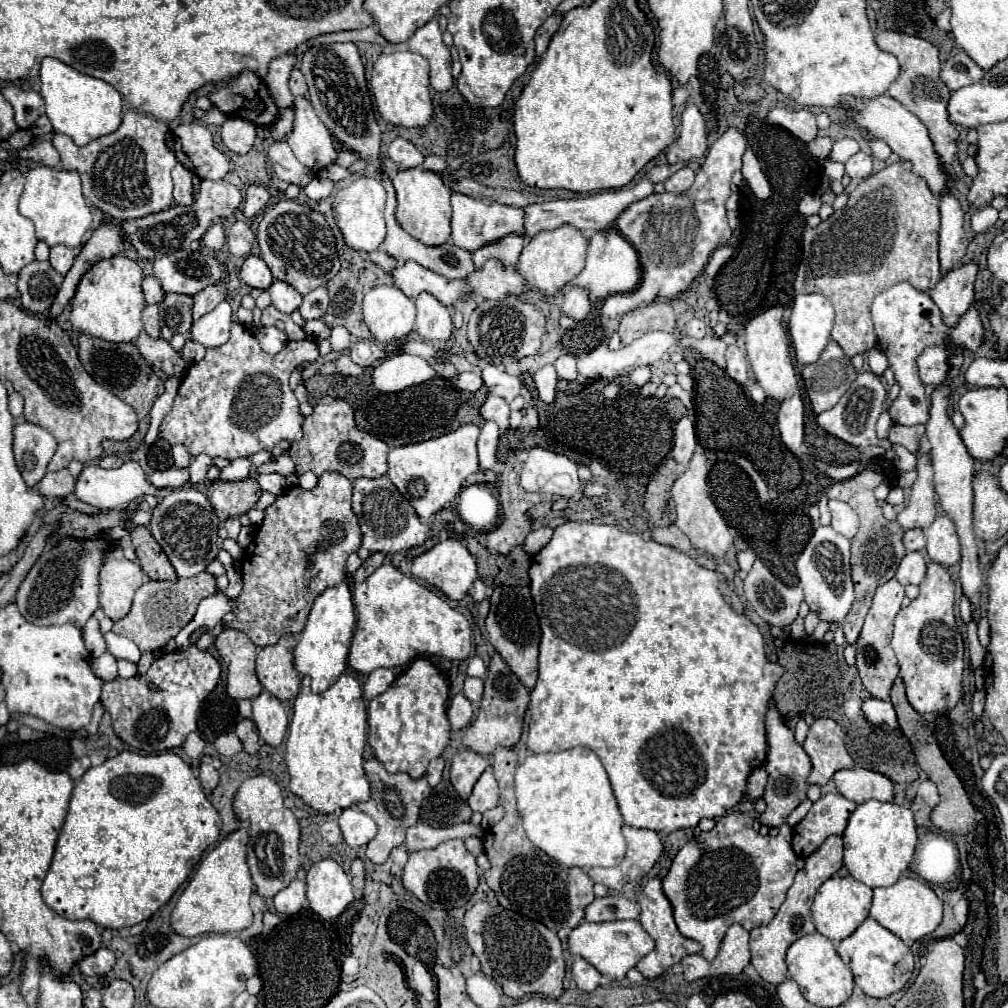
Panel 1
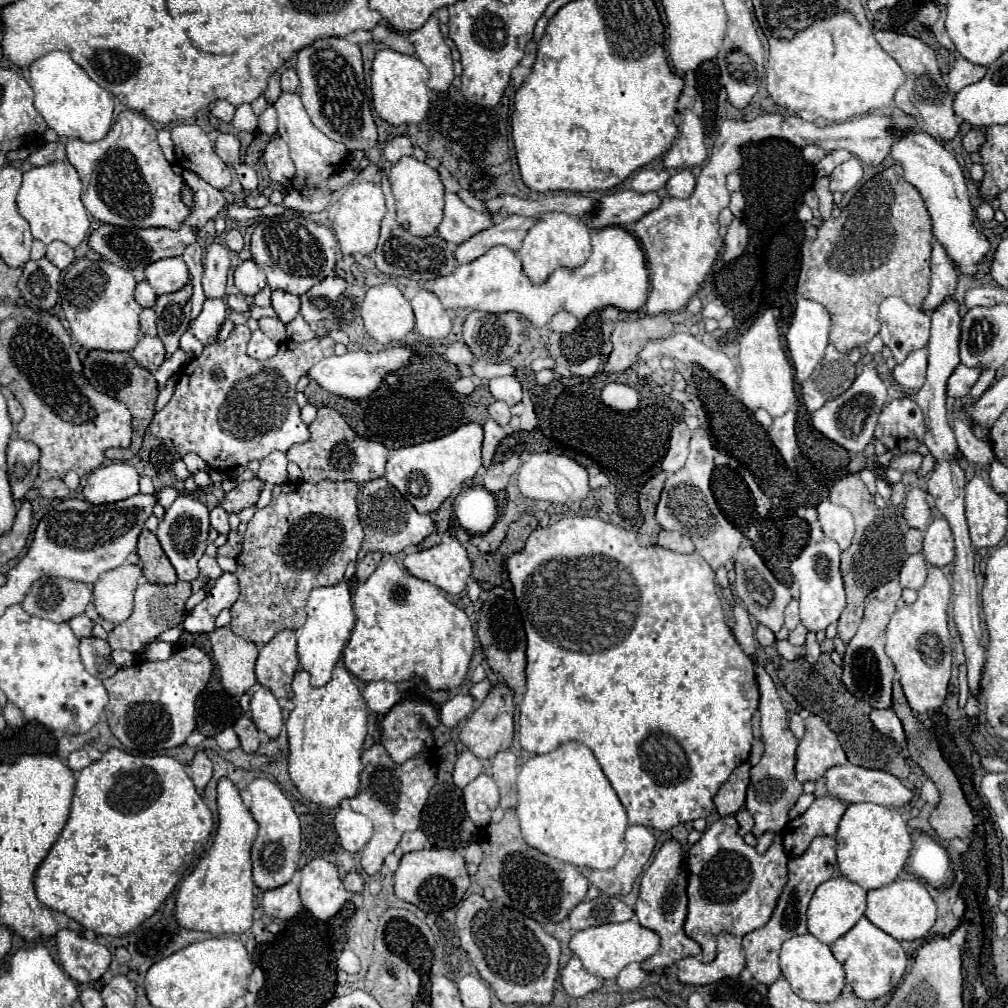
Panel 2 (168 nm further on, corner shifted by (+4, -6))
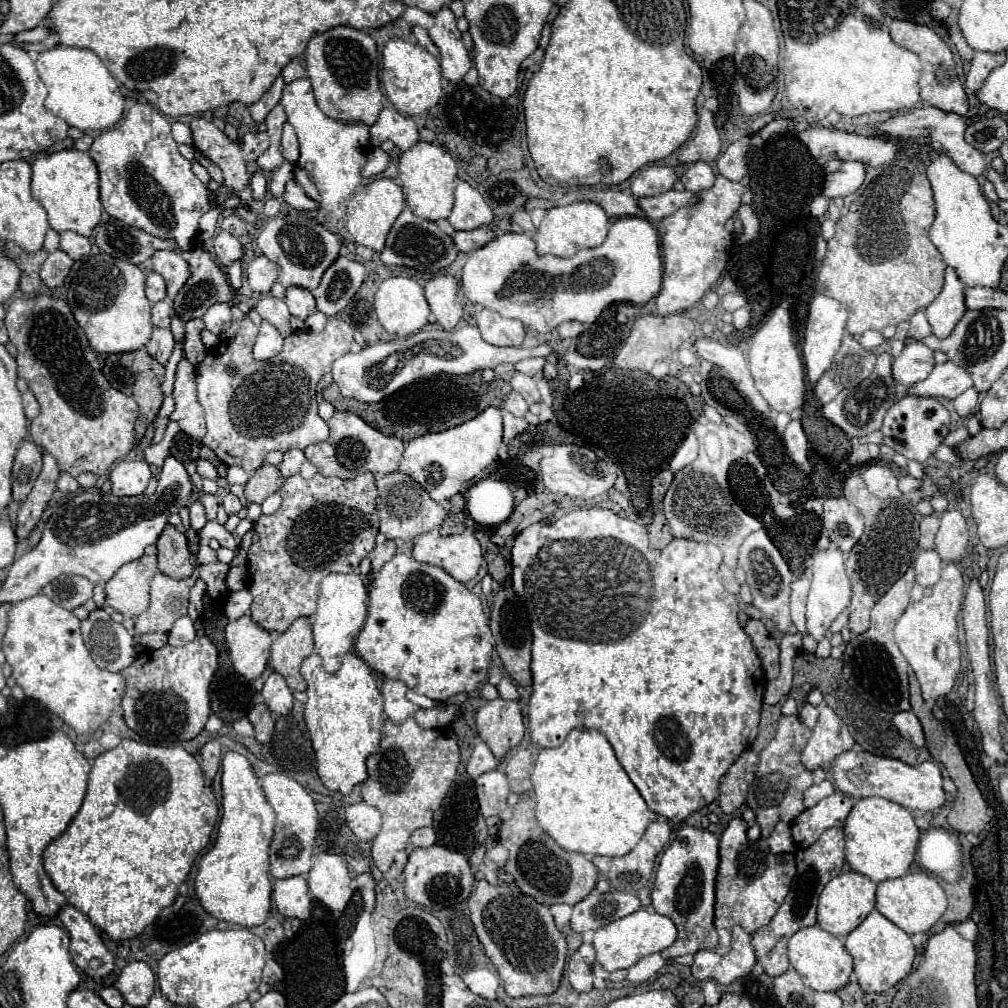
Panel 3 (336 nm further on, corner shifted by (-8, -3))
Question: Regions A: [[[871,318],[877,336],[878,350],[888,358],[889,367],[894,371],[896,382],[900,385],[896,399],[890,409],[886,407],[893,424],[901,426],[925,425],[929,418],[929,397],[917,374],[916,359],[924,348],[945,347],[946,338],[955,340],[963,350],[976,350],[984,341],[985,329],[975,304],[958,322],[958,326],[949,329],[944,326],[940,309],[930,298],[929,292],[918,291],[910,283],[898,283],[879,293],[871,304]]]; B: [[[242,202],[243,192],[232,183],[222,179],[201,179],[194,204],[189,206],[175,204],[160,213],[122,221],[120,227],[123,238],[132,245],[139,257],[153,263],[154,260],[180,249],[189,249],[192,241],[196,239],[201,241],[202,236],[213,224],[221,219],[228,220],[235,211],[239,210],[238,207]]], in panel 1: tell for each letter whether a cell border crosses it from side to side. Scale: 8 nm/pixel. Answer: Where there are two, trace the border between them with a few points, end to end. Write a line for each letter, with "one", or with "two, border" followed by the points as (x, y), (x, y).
A: one
B: one

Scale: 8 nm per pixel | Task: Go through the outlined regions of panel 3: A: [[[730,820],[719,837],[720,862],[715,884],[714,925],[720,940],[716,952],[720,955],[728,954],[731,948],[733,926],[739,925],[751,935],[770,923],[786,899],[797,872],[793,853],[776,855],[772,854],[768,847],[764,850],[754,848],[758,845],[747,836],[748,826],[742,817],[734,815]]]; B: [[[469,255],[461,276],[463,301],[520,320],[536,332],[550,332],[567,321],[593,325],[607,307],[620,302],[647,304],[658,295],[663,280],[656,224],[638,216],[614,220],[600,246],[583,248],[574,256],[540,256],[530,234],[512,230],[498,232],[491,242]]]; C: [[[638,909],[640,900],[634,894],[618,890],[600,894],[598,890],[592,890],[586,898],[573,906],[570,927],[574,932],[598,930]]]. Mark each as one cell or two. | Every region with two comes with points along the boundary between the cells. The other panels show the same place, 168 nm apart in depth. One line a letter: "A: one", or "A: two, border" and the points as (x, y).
A: one
B: one
C: one

